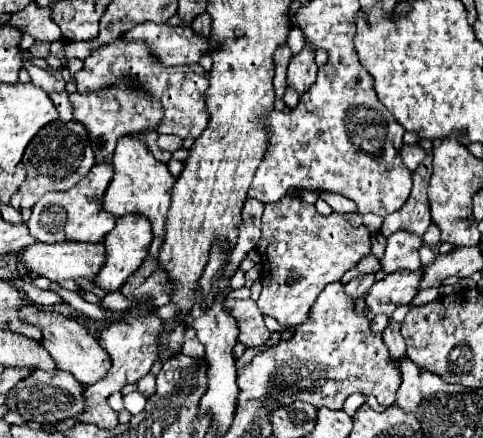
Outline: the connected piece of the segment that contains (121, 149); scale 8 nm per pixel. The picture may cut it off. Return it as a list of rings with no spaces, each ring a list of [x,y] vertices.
[[[122,136],[114,150],[114,178],[104,194],[104,210],[110,214],[142,214],[150,218],[154,236],[164,236],[166,212],[170,208],[170,190],[176,178],[170,174],[168,166],[158,162],[142,140],[134,136]]]

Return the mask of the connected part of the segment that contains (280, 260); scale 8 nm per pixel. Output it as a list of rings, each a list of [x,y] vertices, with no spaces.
[[[286,194],[278,202],[264,204],[264,214],[262,214],[262,236],[258,240],[256,250],[260,252],[262,258],[262,294],[260,300],[256,302],[258,308],[276,318],[282,328],[298,326],[306,322],[306,314],[310,314],[318,294],[324,290],[324,286],[338,282],[346,270],[358,266],[358,262],[370,254],[370,232],[364,226],[360,214],[330,214],[322,216],[316,212],[312,204],[306,204],[300,196]]]

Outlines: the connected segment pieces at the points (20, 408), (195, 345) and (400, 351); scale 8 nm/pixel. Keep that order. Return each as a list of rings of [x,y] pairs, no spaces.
[[[36,370],[32,372],[32,376],[24,378],[22,382],[18,382],[6,398],[6,404],[12,412],[22,414],[26,420],[36,420],[36,422],[60,422],[66,418],[74,418],[84,410],[84,400],[82,400],[82,390],[84,386],[70,374],[64,370],[52,370],[52,372],[44,372],[44,370]]]
[[[186,328],[186,334],[184,334],[184,344],[182,344],[182,354],[186,356],[194,356],[194,358],[200,358],[204,354],[204,346],[202,342],[194,336],[194,330],[192,328]]]
[[[390,318],[390,326],[386,326],[386,332],[382,332],[382,338],[384,338],[384,344],[388,346],[390,354],[394,356],[394,360],[400,362],[400,358],[406,354],[404,338],[400,334],[400,324]]]

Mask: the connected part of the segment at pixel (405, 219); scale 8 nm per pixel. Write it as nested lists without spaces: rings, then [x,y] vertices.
[[[428,152],[426,158],[422,160],[422,166],[414,170],[414,186],[406,204],[394,214],[384,218],[384,224],[380,230],[382,236],[388,238],[396,230],[408,230],[412,234],[424,236],[426,228],[430,226],[430,206],[426,198],[430,176],[432,176],[432,152]]]

